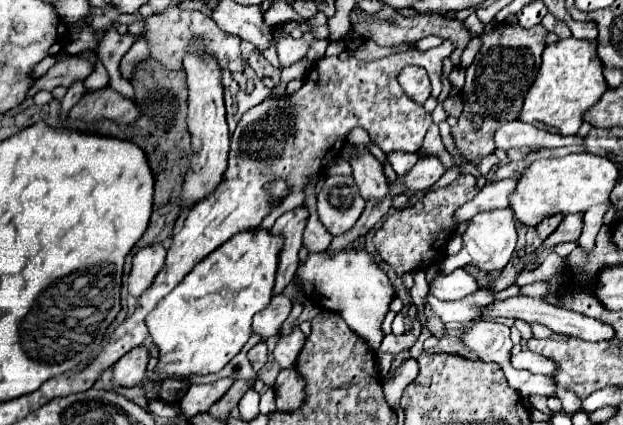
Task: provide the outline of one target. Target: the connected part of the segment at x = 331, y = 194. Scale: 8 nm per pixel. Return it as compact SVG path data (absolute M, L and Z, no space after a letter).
M326 176L318 192L318 216L332 236L350 230L364 210L364 200L352 176Z

